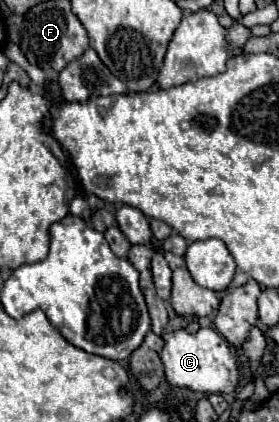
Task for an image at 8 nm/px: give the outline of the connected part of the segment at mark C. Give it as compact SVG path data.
M184 328L164 332L164 350L160 354L164 364L164 378L174 388L188 388L200 394L232 394L238 386L238 360L228 340L212 328L188 332Z

